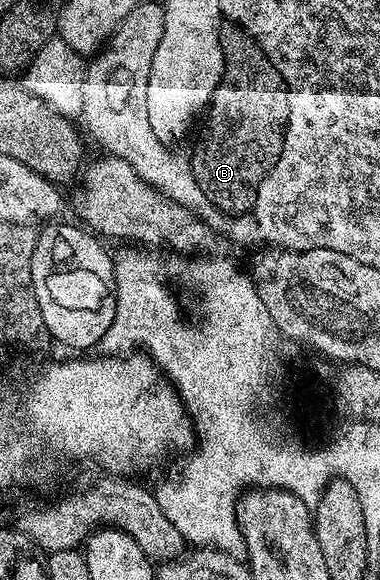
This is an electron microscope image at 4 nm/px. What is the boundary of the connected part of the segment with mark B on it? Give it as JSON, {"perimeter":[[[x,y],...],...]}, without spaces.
{"perimeter":[[[220,23],[219,41],[223,55],[223,77],[205,112],[207,132],[200,134],[195,149],[189,152],[189,163],[207,201],[220,213],[241,216],[254,209],[257,190],[283,149],[283,136],[287,133],[289,118],[289,94],[287,83],[273,62],[269,62],[267,55],[258,49],[258,45],[238,24]]]}

